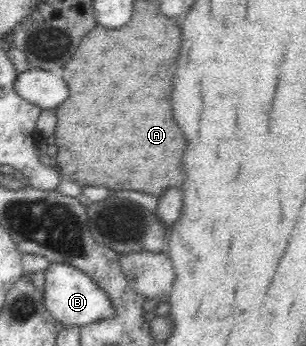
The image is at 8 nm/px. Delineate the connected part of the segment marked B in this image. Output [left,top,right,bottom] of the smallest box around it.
[43,263,114,327]

